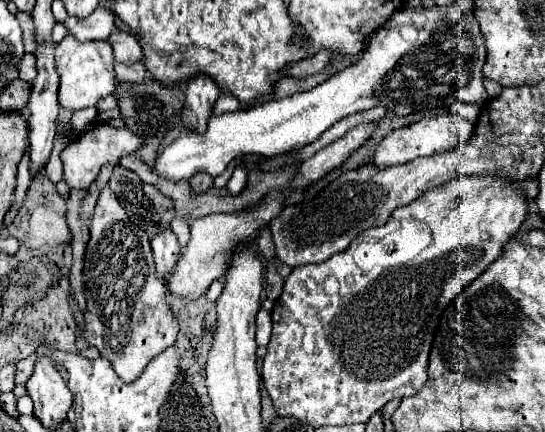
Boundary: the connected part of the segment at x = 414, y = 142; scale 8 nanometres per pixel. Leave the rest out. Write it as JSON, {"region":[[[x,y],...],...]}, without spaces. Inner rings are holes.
{"region":[[[448,113],[436,116],[436,118],[424,118],[410,126],[390,130],[376,146],[372,164],[378,168],[388,168],[388,166],[396,166],[396,164],[406,164],[418,156],[432,156],[438,152],[448,152],[448,150],[454,150],[454,146],[458,146],[460,142],[468,140],[472,136],[472,132],[474,132],[474,124],[456,114]]]}

